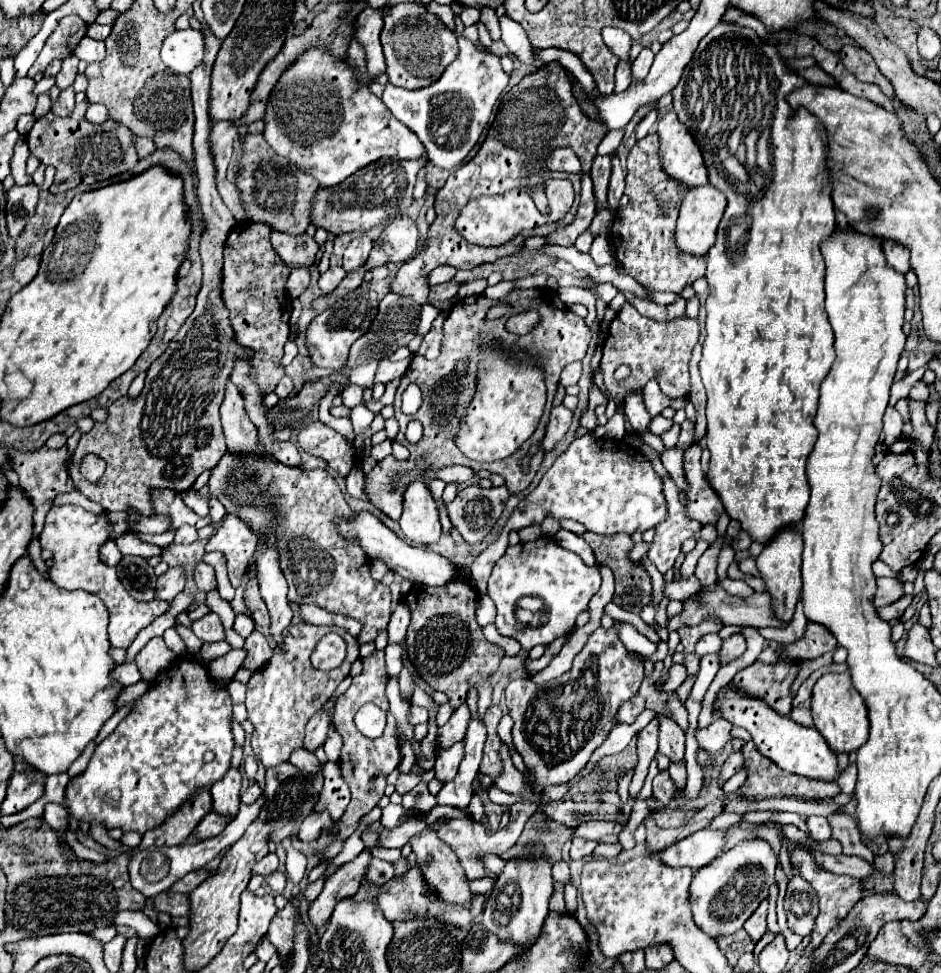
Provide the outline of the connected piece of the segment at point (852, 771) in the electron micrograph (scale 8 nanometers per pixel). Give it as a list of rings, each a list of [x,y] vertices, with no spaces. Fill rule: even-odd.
[[[849,763],[845,770],[840,774],[837,783],[843,793],[848,795],[854,793],[857,782],[857,773],[856,763]]]

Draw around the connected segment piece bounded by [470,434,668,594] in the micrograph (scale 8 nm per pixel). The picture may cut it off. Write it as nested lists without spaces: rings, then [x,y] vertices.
[[[586,434],[582,438],[576,438],[568,450],[564,454],[560,454],[554,464],[550,466],[550,470],[542,476],[540,484],[518,504],[518,508],[512,512],[510,520],[506,522],[504,530],[500,532],[500,536],[496,538],[496,542],[492,542],[470,566],[470,574],[478,586],[480,594],[486,594],[486,582],[490,578],[490,572],[494,568],[494,564],[498,562],[498,558],[504,554],[504,550],[508,548],[508,532],[510,530],[520,530],[524,526],[530,524],[540,524],[544,520],[546,514],[552,514],[556,520],[560,518],[572,518],[580,524],[586,526],[586,530],[596,532],[596,534],[616,534],[616,532],[624,532],[624,534],[634,534],[634,532],[646,532],[654,526],[658,526],[666,516],[668,516],[668,506],[666,506],[666,498],[664,498],[664,482],[662,478],[654,472],[650,460],[646,456],[642,456],[638,450],[634,450],[632,446],[628,446],[624,440],[606,440],[606,438],[594,438],[592,434]]]

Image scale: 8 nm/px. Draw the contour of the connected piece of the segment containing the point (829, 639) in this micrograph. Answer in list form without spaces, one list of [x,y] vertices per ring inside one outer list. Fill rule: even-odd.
[[[810,622],[800,640],[792,642],[792,644],[780,644],[780,642],[770,640],[768,644],[774,650],[782,650],[784,656],[788,656],[792,660],[806,660],[806,658],[818,658],[824,652],[834,650],[838,642],[836,642],[834,634],[826,626]]]

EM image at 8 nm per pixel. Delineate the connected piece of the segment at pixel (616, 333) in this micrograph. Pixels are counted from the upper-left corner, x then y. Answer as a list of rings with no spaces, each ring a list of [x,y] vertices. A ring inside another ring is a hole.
[[[626,302],[622,306],[622,310],[616,314],[616,318],[612,320],[612,324],[608,326],[608,336],[604,342],[604,356],[600,362],[604,386],[606,386],[606,392],[610,394],[610,400],[614,400],[618,406],[622,406],[628,394],[642,392],[646,380],[652,378],[656,370],[660,372],[658,384],[670,400],[688,396],[690,394],[688,362],[692,356],[692,348],[698,342],[698,330],[700,330],[698,322],[688,320],[686,316],[672,320],[672,322],[654,322],[652,318],[640,316],[638,310],[630,302]],[[620,364],[628,364],[632,368],[632,374],[630,374],[628,382],[624,382],[624,384],[616,384],[612,380],[612,372]]]

